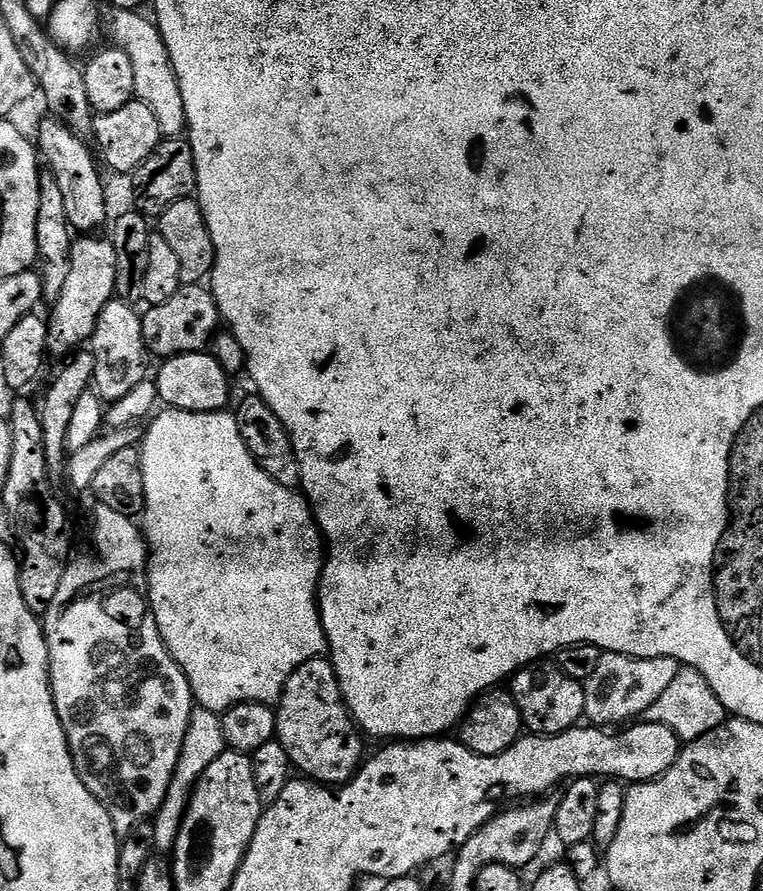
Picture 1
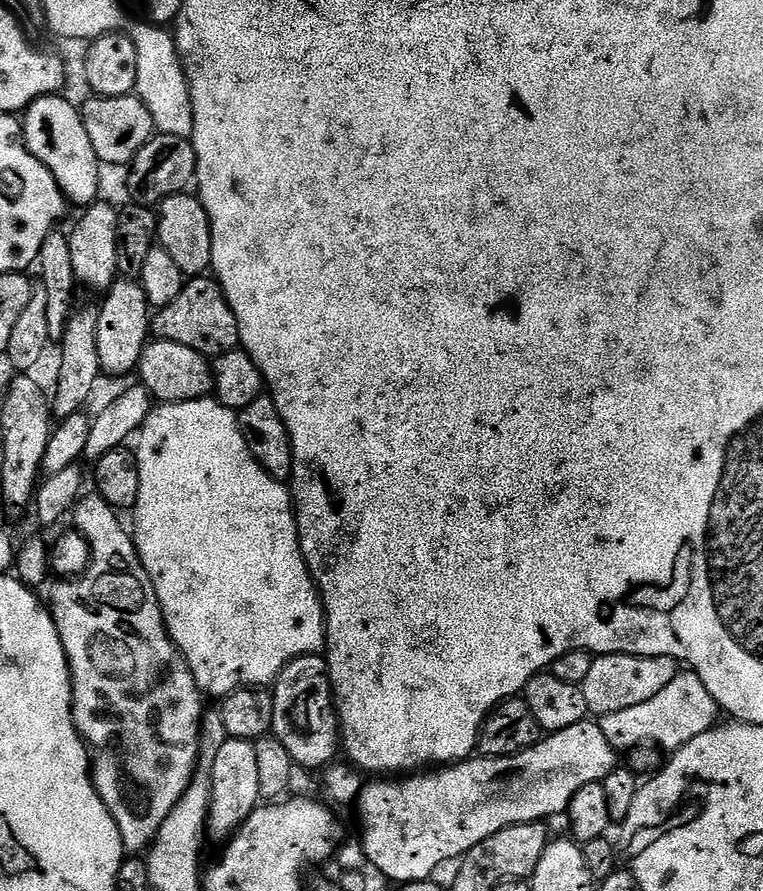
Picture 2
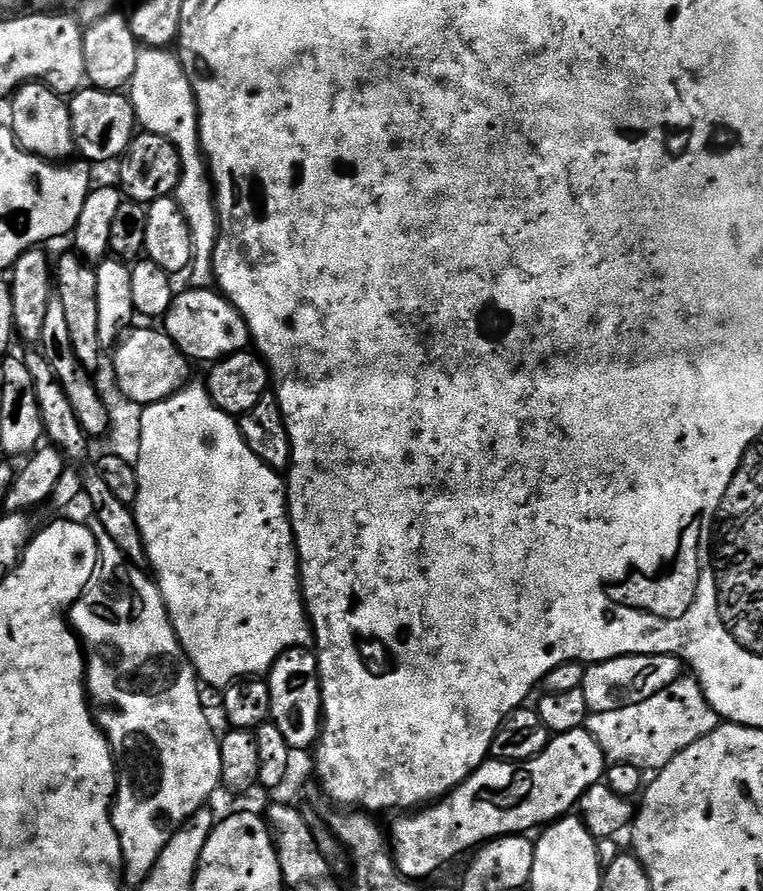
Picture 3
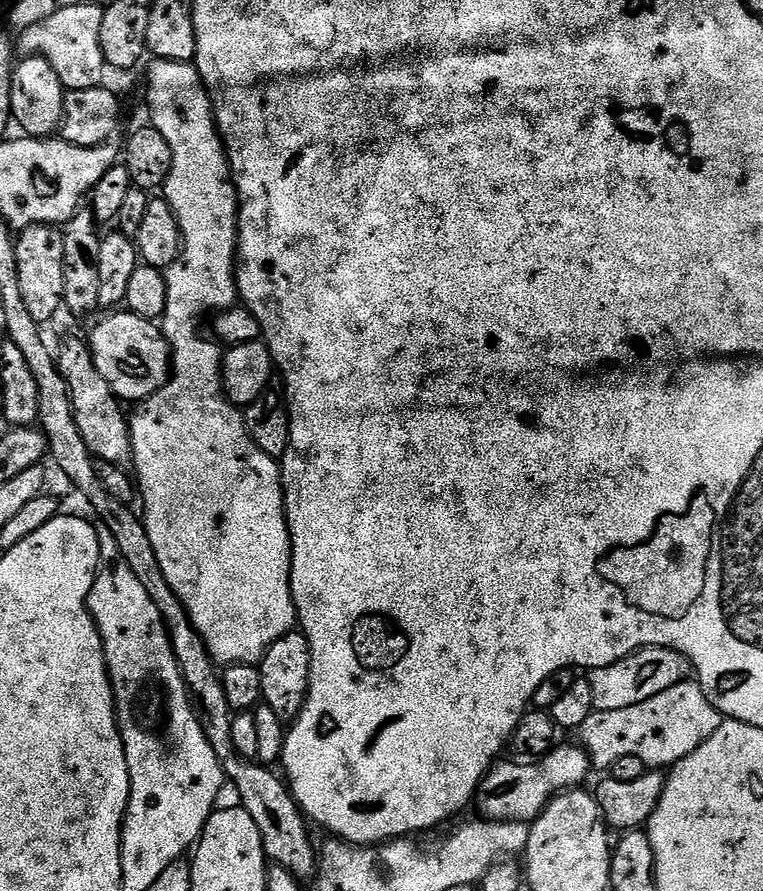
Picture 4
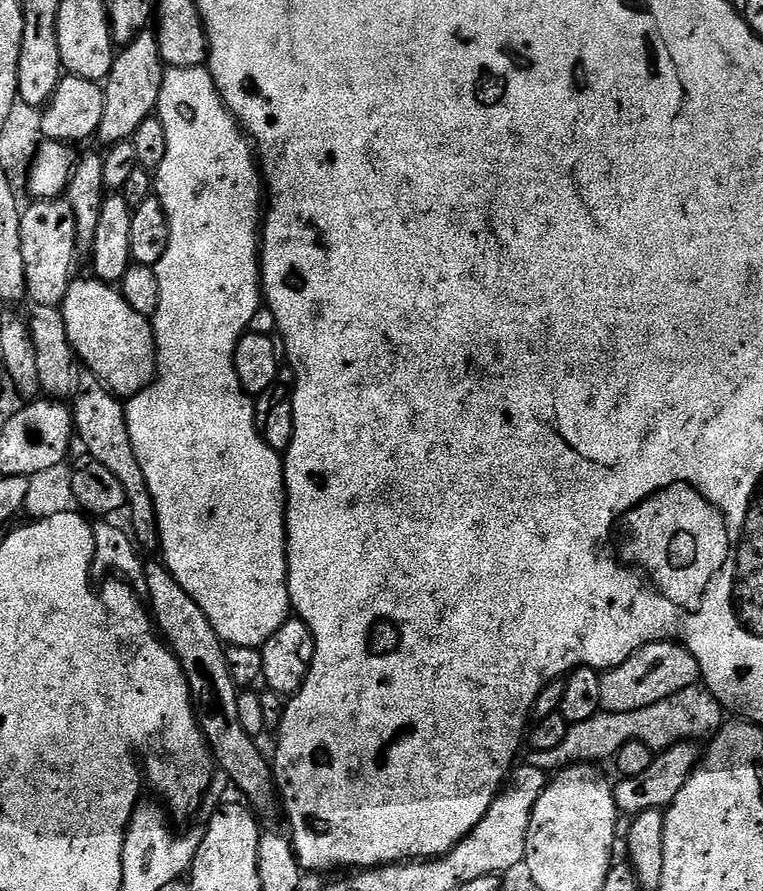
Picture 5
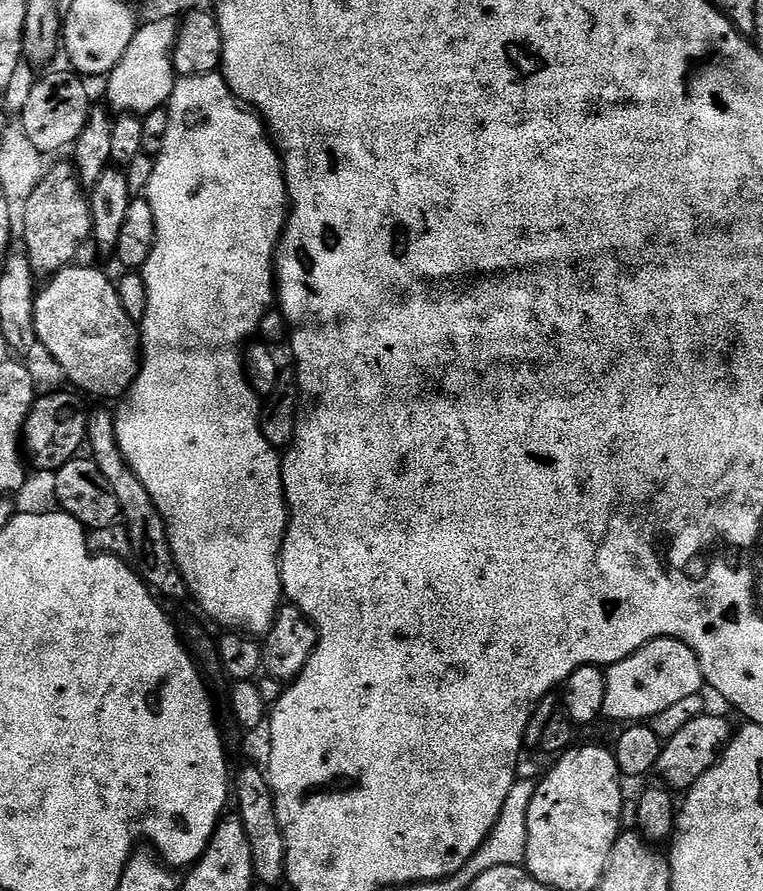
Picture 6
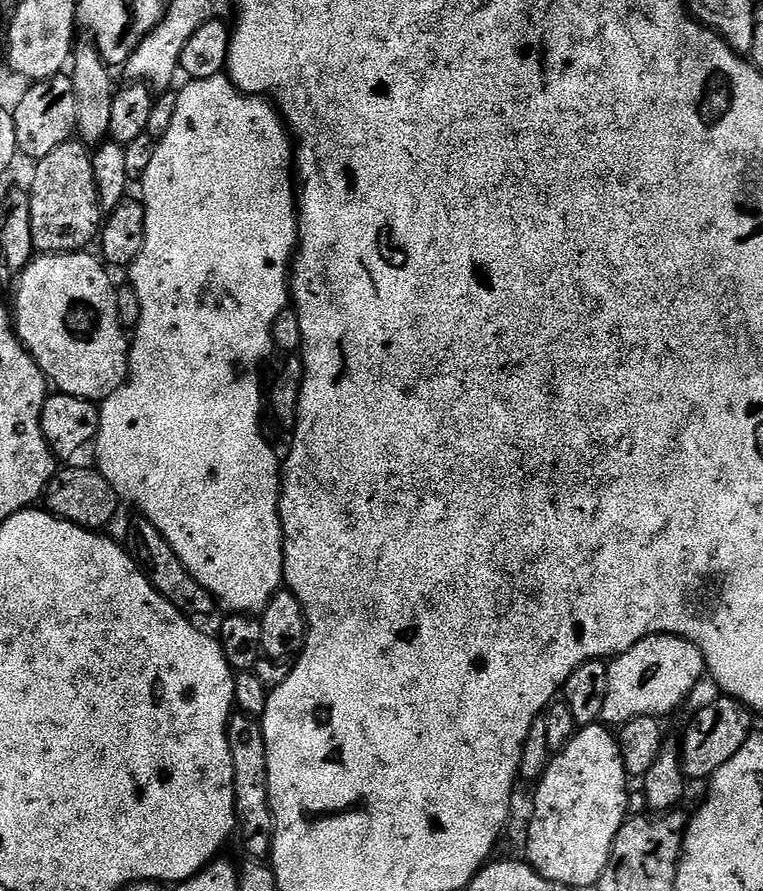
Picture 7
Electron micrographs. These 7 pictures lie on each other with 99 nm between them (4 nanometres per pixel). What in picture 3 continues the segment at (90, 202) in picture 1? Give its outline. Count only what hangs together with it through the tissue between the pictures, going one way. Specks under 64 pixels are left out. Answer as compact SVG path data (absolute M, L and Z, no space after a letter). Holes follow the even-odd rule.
M47 83L24 84L16 89L10 103L12 103L10 127L20 147L53 162L67 161L71 157L68 155L77 151L72 114L68 109L69 101L49 88Z

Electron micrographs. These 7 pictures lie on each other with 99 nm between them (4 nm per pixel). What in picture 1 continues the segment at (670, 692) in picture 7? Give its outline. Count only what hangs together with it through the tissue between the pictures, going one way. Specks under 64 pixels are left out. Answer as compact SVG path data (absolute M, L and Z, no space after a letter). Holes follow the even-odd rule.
M617 652L601 655L594 674L583 681L586 694L585 717L596 726L620 726L643 717L648 708L654 706L658 698L662 698L662 690L674 682L674 674L678 674L680 667L681 664L674 658L638 658Z

